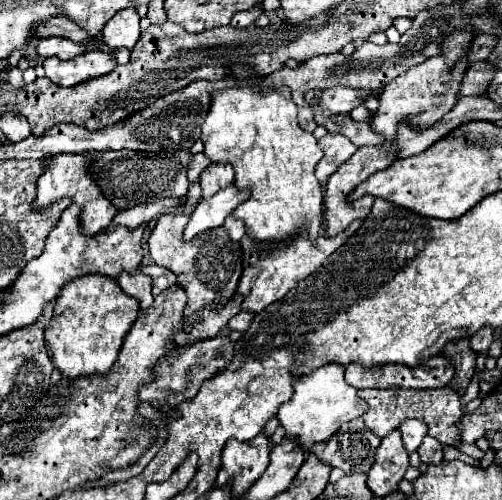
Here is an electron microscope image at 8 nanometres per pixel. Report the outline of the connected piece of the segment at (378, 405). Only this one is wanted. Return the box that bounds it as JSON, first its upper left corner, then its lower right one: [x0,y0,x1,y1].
[357,387,463,447]

